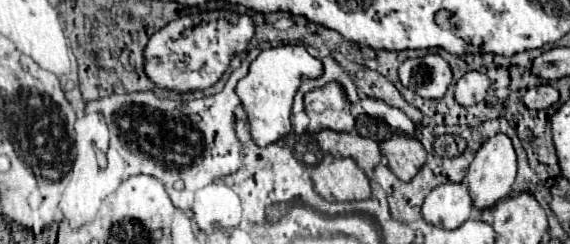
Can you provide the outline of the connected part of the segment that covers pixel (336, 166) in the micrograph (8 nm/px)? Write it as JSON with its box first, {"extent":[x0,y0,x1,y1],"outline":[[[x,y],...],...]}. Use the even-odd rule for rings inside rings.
{"extent":[311,154,371,202],"outline":[[[327,154],[311,172],[315,192],[331,202],[367,200],[371,186],[365,172],[351,158],[333,158]]]}

